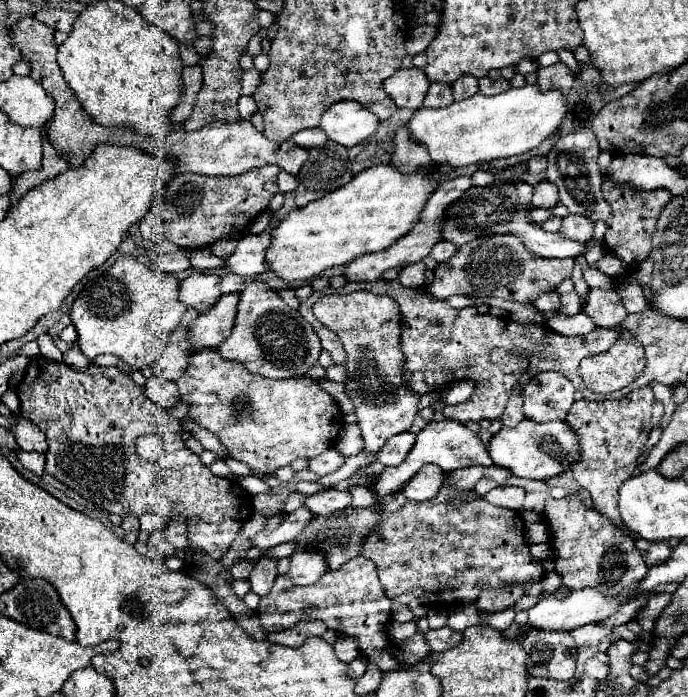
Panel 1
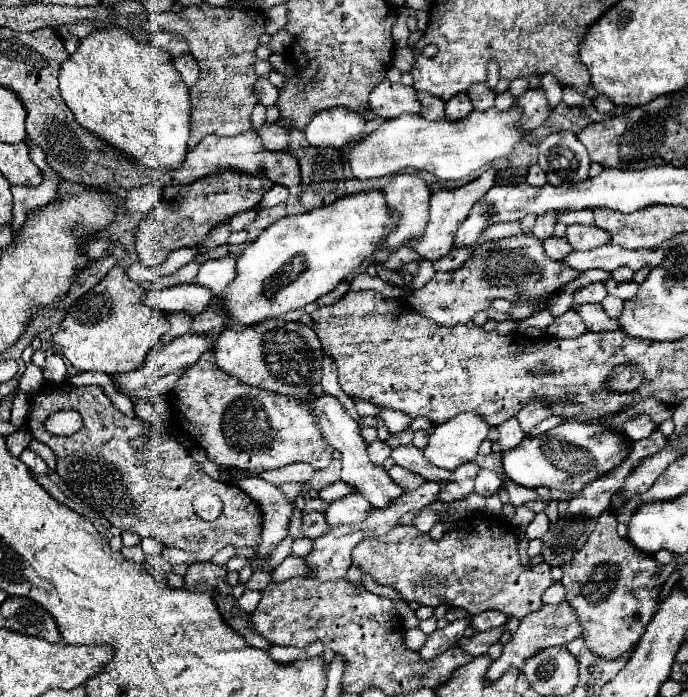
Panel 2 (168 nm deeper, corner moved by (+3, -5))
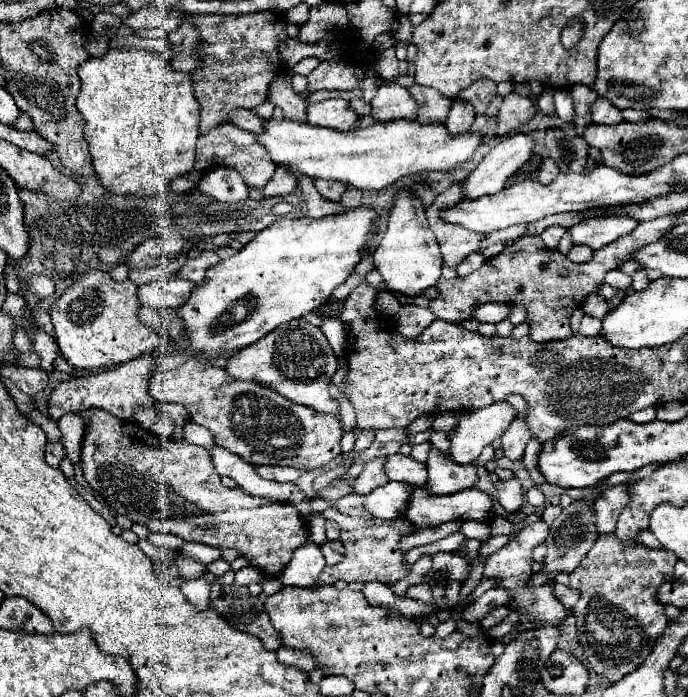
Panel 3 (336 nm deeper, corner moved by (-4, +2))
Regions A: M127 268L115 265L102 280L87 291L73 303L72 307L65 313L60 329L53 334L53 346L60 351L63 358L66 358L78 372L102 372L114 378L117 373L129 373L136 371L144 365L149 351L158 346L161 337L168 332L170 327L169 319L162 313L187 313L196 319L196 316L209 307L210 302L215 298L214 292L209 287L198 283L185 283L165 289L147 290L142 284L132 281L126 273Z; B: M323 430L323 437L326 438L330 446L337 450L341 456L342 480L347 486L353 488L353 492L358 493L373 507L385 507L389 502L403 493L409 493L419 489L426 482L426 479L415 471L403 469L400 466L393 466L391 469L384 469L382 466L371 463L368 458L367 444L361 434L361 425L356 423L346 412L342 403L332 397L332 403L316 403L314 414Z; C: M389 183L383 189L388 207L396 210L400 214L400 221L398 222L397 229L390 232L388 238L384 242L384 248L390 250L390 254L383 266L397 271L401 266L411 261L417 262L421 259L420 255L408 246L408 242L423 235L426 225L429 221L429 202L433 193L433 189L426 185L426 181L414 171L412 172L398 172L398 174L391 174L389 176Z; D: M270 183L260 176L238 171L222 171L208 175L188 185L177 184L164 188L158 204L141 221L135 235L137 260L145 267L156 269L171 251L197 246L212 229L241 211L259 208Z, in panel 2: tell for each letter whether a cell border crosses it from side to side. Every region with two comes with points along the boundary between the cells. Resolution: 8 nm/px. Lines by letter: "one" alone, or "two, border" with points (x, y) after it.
A: two, border (147, 290), (142, 300), (161, 313)
B: two, border (387, 471), (387, 475), (403, 492)
C: one
D: one

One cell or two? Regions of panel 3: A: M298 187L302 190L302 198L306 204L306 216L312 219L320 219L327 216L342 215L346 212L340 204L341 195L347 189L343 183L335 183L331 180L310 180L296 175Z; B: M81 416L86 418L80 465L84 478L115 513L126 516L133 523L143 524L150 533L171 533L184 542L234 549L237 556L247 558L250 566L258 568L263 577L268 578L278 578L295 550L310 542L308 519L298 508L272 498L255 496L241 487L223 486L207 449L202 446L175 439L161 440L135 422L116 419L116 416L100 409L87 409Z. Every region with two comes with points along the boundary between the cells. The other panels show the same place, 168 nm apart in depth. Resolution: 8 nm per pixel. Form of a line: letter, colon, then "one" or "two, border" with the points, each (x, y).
A: two, border (314, 181), (314, 188), (321, 195), (331, 201), (339, 202)
B: one

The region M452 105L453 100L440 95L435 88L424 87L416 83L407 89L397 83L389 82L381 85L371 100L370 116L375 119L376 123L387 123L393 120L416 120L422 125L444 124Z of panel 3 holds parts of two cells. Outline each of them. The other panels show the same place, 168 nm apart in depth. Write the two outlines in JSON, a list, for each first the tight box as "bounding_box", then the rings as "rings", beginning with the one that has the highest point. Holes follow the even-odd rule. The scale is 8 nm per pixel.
[{"bounding_box":[370,82,416,123],"rings":[[[389,82],[381,85],[371,100],[370,116],[376,123],[387,123],[393,120],[415,120],[416,102],[407,88]]]},{"bounding_box":[409,84,453,125],"rings":[[[413,84],[409,89],[412,99],[416,102],[416,122],[422,125],[444,124],[453,100],[440,95],[435,88]]]}]

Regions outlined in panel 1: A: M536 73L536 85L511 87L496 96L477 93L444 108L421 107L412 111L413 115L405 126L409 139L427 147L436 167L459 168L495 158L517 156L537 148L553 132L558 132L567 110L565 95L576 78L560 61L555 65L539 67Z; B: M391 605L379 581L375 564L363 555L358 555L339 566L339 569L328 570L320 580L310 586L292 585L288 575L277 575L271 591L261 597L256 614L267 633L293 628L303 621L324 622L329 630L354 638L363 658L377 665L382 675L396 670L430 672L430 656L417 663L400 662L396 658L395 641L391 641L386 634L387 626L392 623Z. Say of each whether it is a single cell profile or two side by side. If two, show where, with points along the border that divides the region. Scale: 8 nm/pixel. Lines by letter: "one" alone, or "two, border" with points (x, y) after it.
A: two, border (536, 84), (541, 90), (556, 88), (564, 95)
B: one

